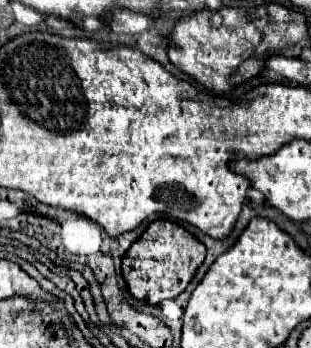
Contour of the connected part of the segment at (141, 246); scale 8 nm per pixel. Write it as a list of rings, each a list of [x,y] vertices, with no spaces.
[[[156,219],[126,251],[122,259],[122,277],[134,299],[150,305],[160,305],[166,299],[176,299],[194,277],[204,261],[206,247],[178,223]]]

